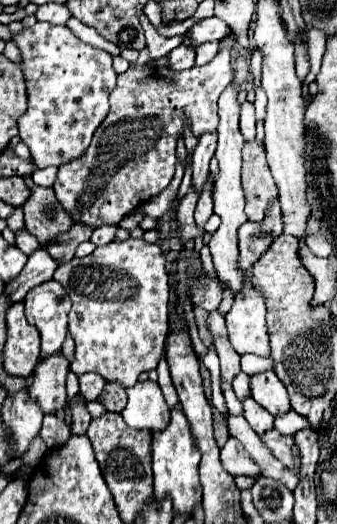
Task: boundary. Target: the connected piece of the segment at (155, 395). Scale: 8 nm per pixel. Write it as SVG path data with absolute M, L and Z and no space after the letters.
M140 381L134 387L126 389L128 403L122 411L122 417L132 429L164 429L168 425L170 407L166 405L158 383Z

